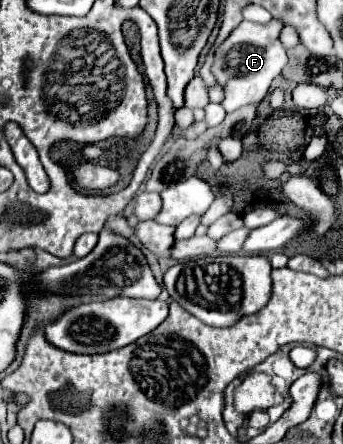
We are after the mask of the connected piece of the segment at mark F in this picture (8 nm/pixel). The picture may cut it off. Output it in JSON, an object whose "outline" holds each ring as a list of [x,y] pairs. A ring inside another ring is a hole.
{"outline":[[[272,18],[268,24],[258,24],[258,22],[248,22],[244,20],[230,36],[228,40],[216,50],[216,60],[214,60],[214,76],[218,84],[224,88],[224,110],[234,112],[242,106],[262,102],[264,96],[268,94],[268,88],[272,80],[282,72],[282,68],[288,64],[286,50],[280,42],[280,30],[284,28],[282,20]]]}

